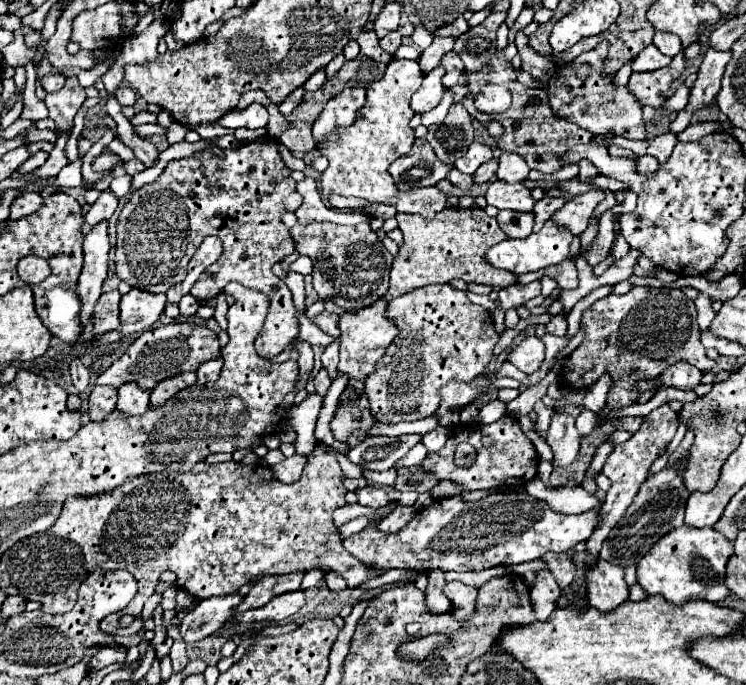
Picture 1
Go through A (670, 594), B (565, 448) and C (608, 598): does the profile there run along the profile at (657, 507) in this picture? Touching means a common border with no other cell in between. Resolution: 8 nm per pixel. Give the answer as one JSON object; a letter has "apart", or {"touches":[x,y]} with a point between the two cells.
{"A":{"touches":[655,540]},"B":"apart","C":{"touches":[611,562]}}

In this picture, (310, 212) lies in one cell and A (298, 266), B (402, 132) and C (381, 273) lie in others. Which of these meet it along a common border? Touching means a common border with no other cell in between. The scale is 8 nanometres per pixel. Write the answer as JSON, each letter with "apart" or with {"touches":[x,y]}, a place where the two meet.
{"A":"apart","B":{"touches":[321,194]},"C":{"touches":[334,222]}}

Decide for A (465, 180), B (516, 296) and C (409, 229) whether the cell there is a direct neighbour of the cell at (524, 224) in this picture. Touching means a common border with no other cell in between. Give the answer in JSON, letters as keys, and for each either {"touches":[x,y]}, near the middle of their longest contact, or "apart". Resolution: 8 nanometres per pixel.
{"A":"apart","B":"apart","C":{"touches":[500,227]}}

